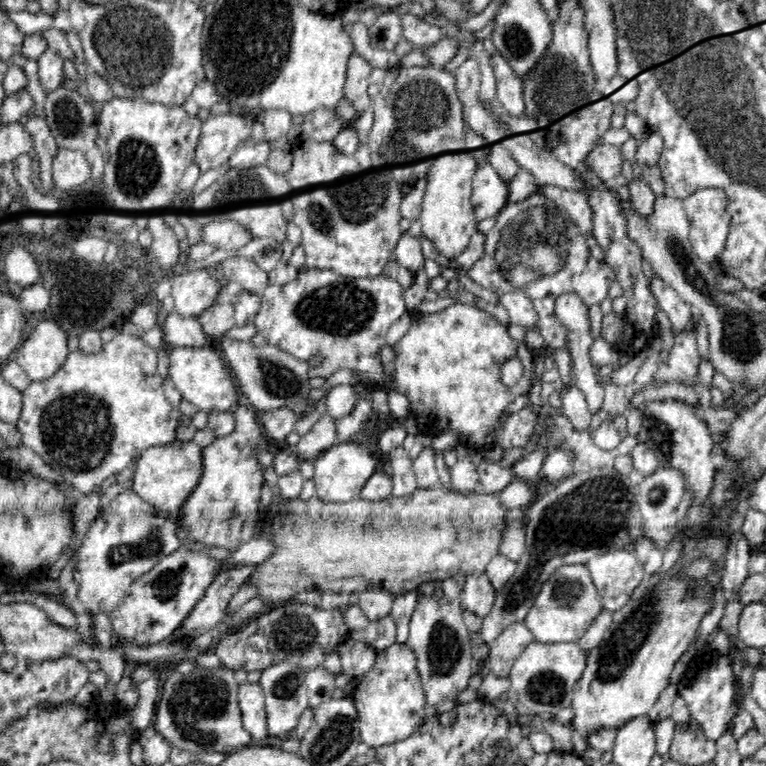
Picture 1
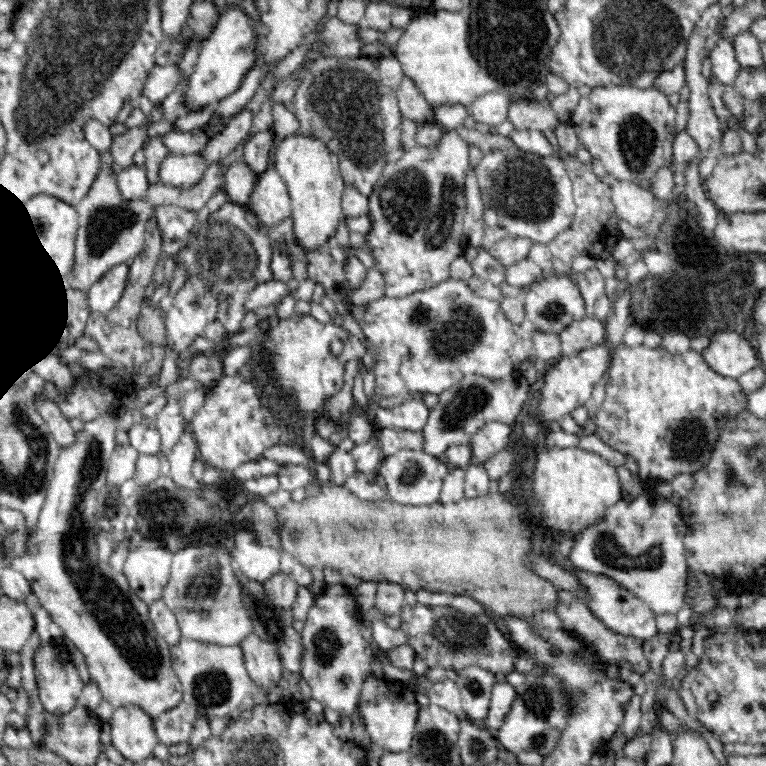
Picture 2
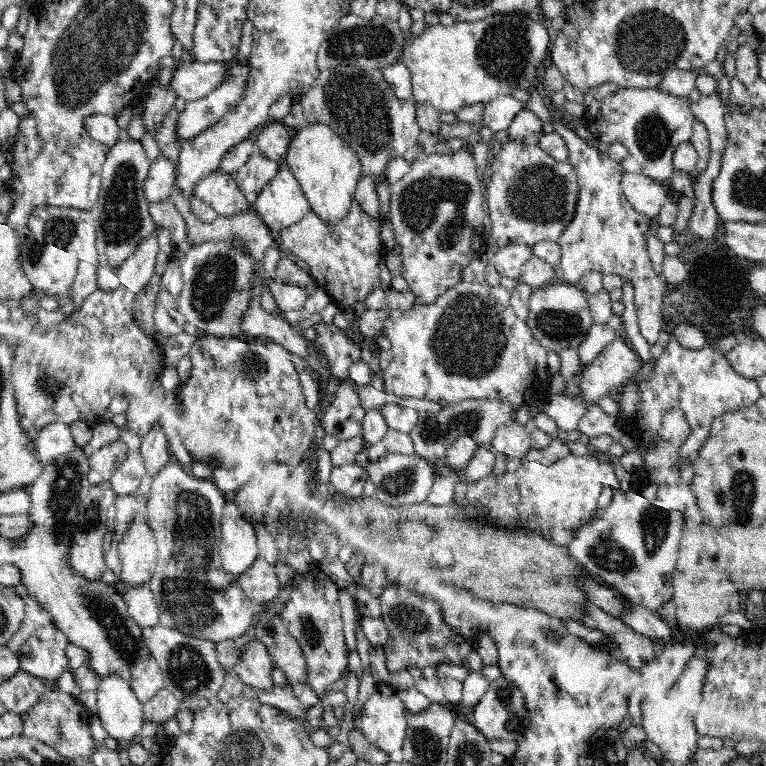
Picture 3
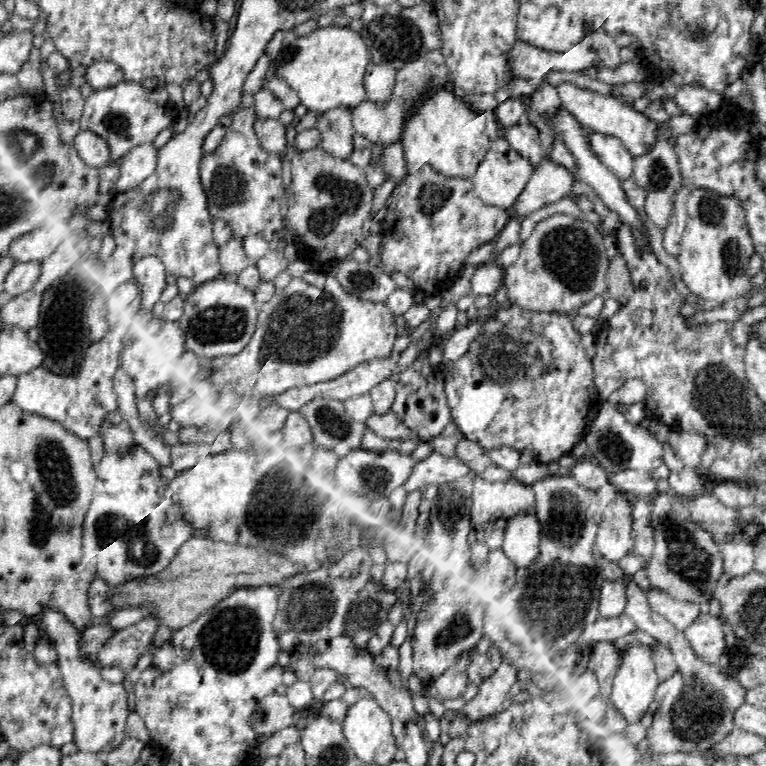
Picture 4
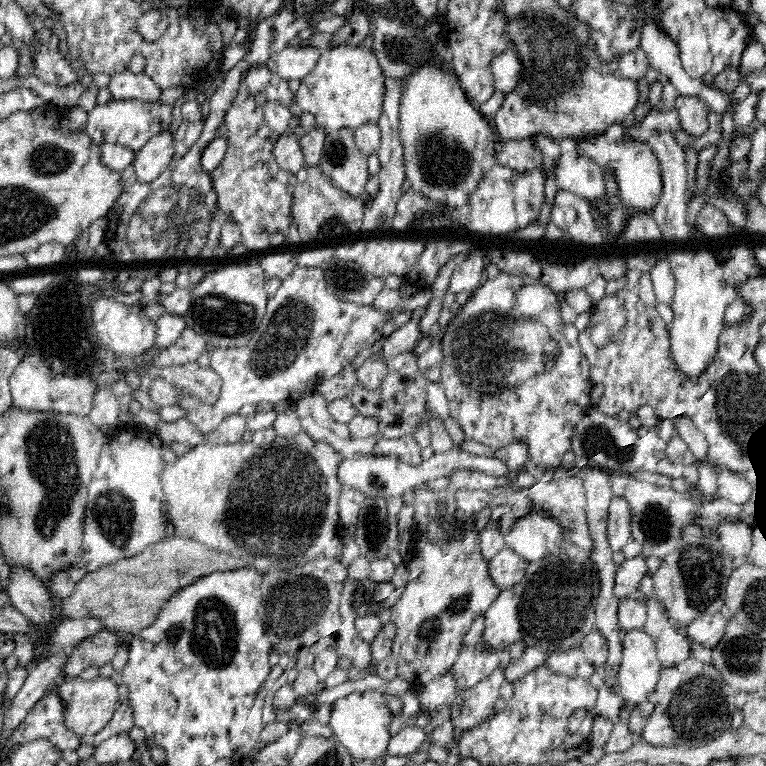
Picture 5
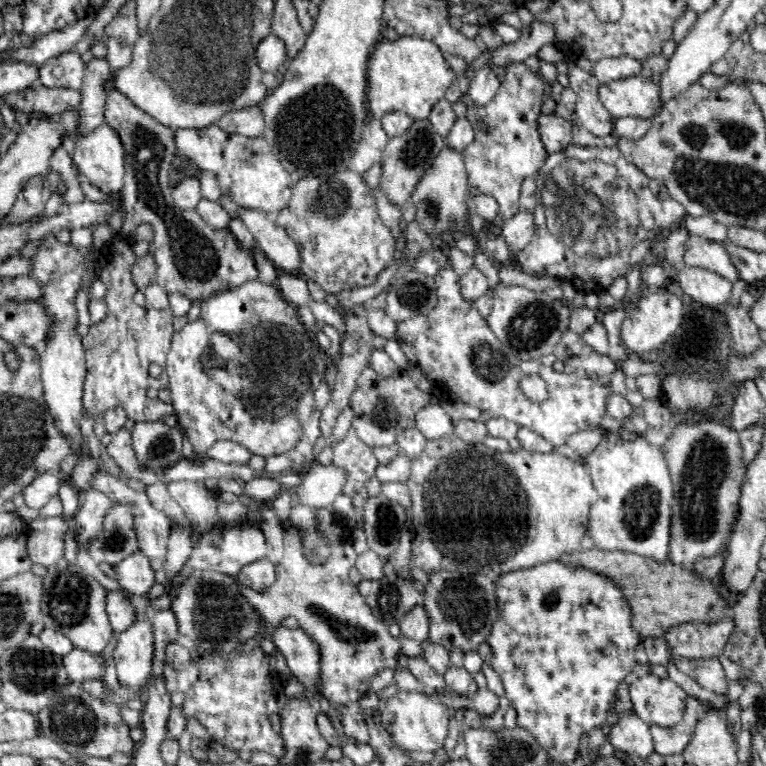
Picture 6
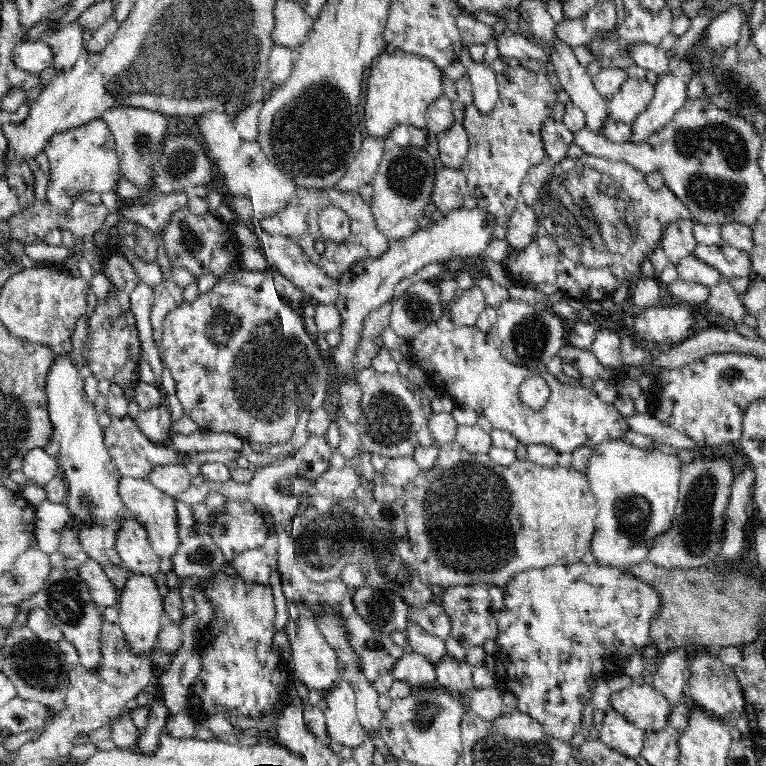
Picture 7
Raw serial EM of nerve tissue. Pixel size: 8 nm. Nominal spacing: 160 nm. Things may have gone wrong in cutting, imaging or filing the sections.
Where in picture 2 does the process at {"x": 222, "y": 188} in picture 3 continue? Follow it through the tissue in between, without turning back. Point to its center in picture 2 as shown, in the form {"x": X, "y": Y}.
{"x": 177, "y": 171}

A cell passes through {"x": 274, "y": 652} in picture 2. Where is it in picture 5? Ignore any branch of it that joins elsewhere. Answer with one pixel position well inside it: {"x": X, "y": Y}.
{"x": 471, "y": 707}

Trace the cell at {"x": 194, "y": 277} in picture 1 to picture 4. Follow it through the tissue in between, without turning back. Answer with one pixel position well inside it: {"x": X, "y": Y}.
{"x": 219, "y": 317}

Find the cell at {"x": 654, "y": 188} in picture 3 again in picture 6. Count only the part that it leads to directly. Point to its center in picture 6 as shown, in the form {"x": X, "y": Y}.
{"x": 589, "y": 113}

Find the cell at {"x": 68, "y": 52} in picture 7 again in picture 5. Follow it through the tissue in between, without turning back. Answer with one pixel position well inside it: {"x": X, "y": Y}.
{"x": 693, "y": 113}

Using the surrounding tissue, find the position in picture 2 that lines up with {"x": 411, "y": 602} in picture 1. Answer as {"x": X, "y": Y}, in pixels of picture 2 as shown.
{"x": 353, "y": 605}

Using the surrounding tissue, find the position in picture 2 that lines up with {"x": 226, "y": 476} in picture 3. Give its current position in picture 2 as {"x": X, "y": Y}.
{"x": 240, "y": 483}

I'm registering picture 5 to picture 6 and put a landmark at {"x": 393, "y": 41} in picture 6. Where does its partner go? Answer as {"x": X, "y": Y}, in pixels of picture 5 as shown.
{"x": 366, "y": 56}

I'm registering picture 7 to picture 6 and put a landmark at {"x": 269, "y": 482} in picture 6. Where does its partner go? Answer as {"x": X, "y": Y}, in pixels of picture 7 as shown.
{"x": 268, "y": 472}

